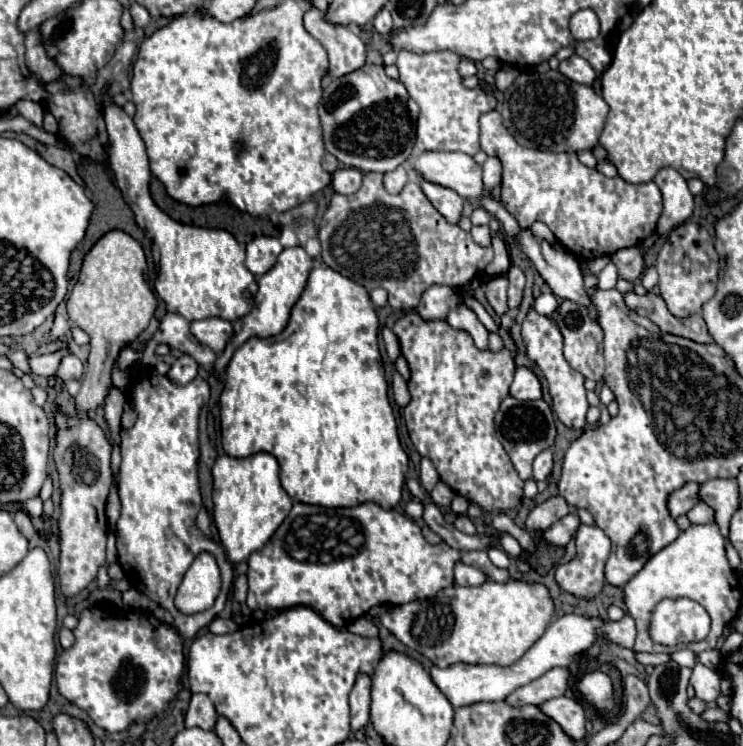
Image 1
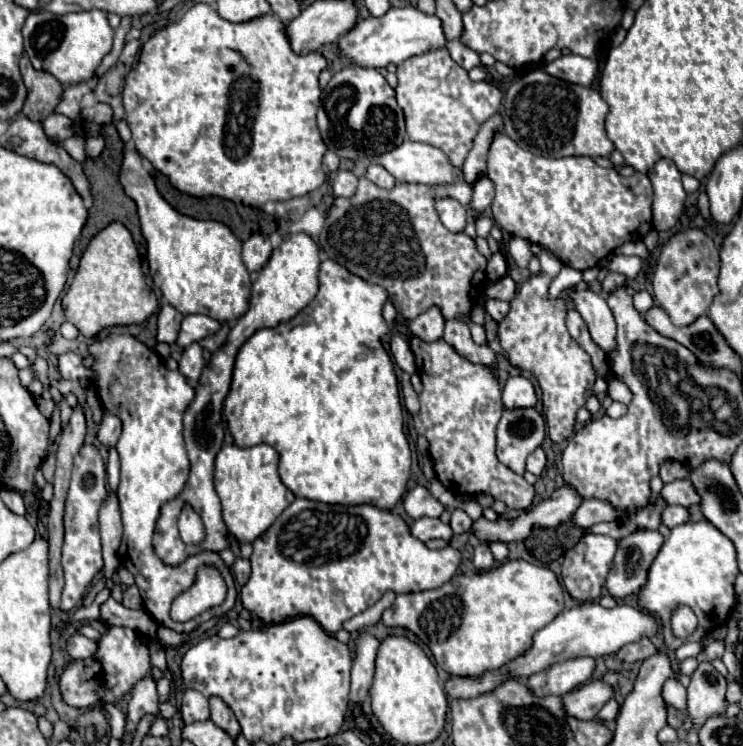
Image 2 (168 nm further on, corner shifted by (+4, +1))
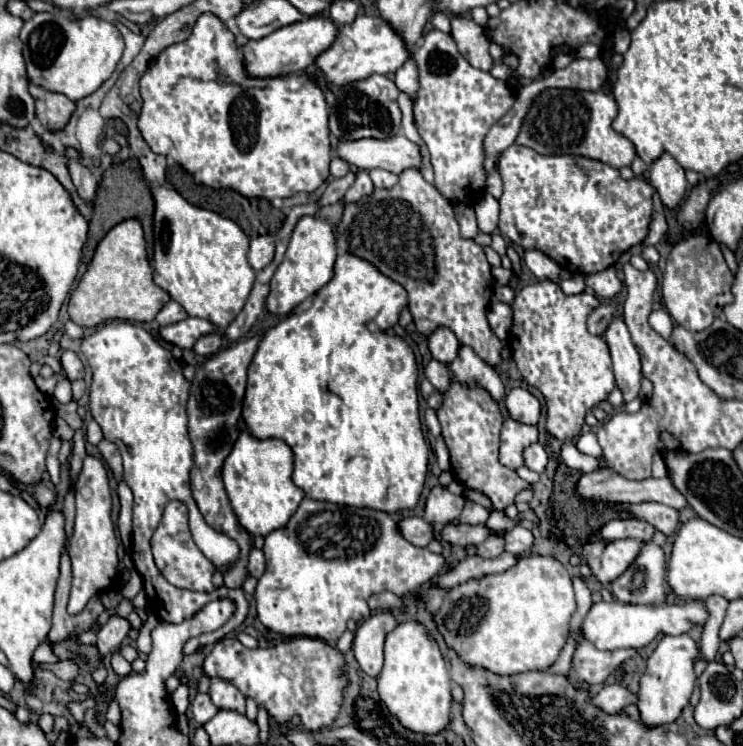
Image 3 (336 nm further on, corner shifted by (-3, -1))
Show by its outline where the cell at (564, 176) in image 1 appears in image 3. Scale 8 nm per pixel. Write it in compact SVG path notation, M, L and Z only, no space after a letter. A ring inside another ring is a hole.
M511 145L501 153L499 173L503 179L499 231L525 251L541 251L569 273L597 273L619 261L633 245L647 237L651 223L651 185L645 179L621 179L619 171L601 161L579 155L539 155L529 147Z

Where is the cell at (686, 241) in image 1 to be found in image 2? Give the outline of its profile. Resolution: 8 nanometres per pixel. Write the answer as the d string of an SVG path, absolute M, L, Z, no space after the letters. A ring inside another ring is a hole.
M686 229L668 239L660 251L652 275L652 287L656 303L668 313L674 325L690 325L696 317L706 313L712 299L718 295L718 269L718 249L702 229Z

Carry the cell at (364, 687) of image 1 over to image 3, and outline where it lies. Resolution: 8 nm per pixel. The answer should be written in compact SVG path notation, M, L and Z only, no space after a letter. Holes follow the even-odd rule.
M377 611L371 613L365 621L359 623L353 639L355 659L359 661L361 669L377 677L383 667L383 643L387 633L397 625L395 615L391 611Z

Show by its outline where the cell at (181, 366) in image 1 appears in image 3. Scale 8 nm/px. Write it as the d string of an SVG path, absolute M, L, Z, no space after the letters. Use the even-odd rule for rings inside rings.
M209 333L209 335L203 335L197 339L197 343L193 345L193 351L201 357L211 357L215 355L219 349L223 347L223 335L219 333Z

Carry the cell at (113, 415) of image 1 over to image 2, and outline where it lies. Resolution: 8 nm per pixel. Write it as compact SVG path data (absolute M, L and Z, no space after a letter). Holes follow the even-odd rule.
M110 447L108 451L108 485L110 485L110 491L116 491L118 487L118 471L120 471L120 457L118 457L118 451L116 447Z

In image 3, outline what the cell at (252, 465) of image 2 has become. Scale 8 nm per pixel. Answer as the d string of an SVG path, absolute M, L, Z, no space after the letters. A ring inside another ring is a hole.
M243 431L235 441L231 455L223 465L223 483L229 493L233 511L243 529L251 535L267 535L279 527L285 527L289 517L297 511L305 497L293 479L293 451L281 439L257 439L249 431Z

